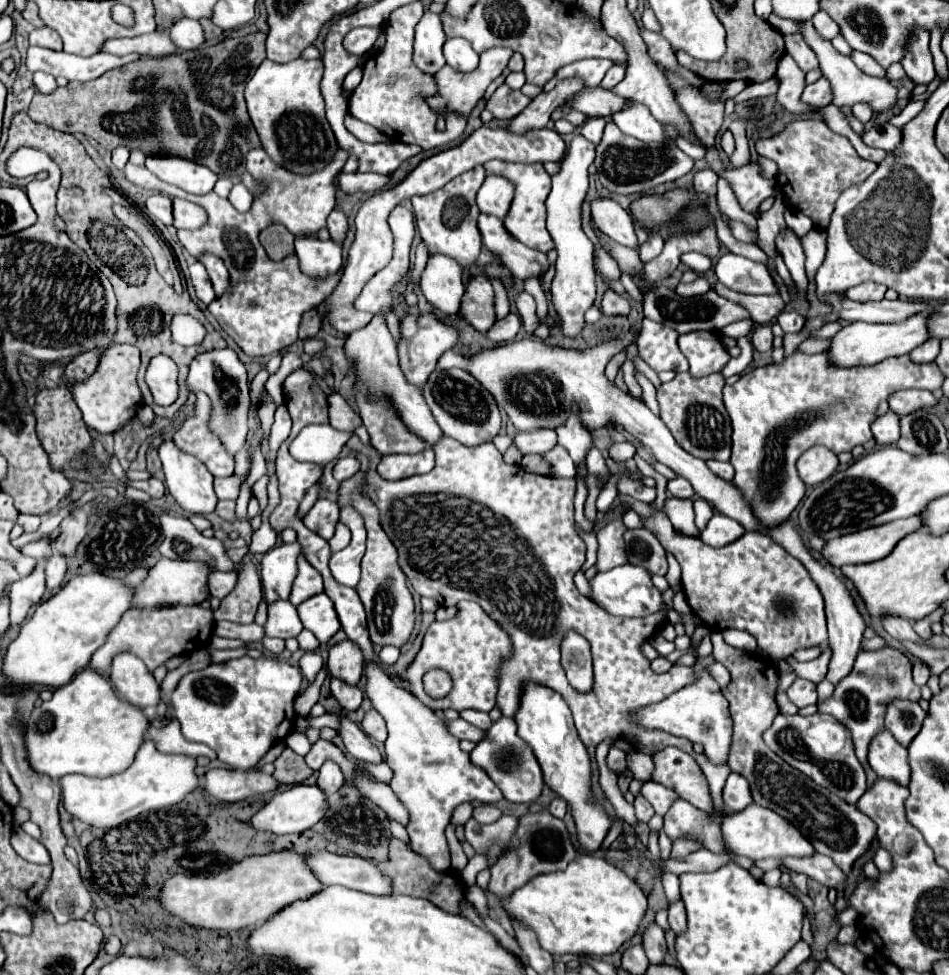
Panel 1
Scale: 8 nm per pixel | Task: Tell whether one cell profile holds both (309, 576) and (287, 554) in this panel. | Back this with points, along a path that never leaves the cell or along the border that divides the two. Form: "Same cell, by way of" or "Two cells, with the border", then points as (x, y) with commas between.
Two cells, with the border (290, 600), (292, 586), (294, 580), (296, 579), (298, 571), (297, 557), (299, 556), (299, 553), (302, 552)

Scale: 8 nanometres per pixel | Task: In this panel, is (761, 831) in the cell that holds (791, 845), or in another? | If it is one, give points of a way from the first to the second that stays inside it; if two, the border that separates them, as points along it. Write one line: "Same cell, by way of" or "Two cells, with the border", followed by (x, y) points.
Same cell, by way of (783, 849)

